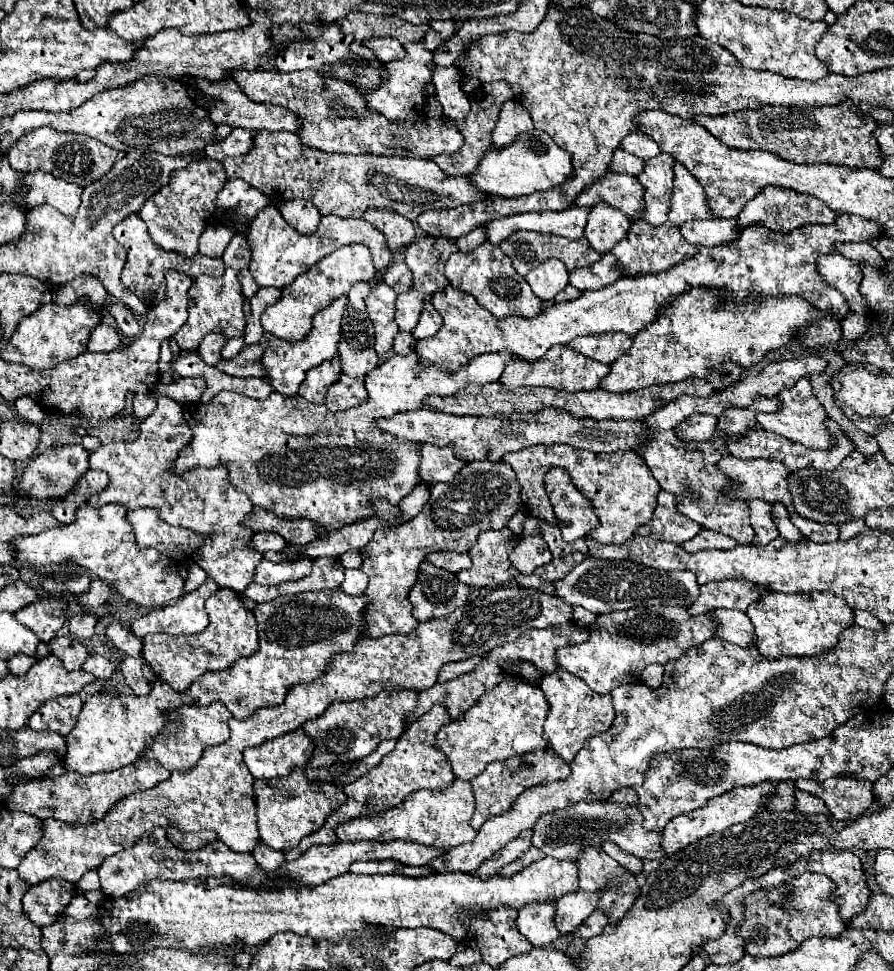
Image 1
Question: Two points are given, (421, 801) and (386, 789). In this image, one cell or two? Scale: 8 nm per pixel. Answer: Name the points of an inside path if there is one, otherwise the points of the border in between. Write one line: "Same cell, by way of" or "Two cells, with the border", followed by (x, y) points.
Two cells, with the border (343, 823), (357, 817), (378, 815), (380, 812), (385, 812), (405, 802), (408, 796), (414, 795), (423, 789), (445, 790), (450, 788), (456, 779)

